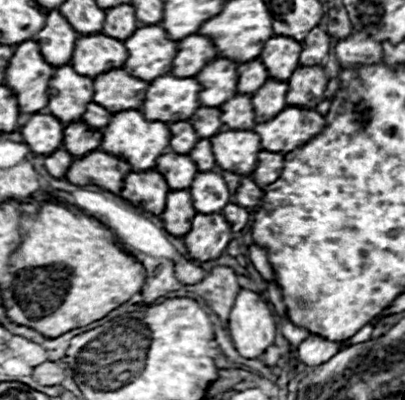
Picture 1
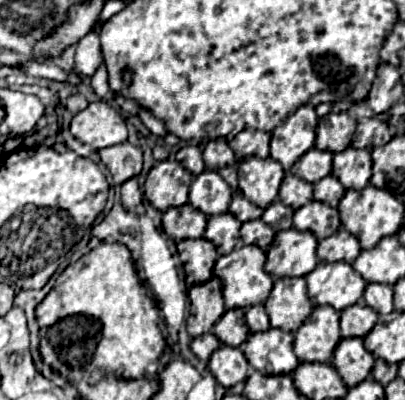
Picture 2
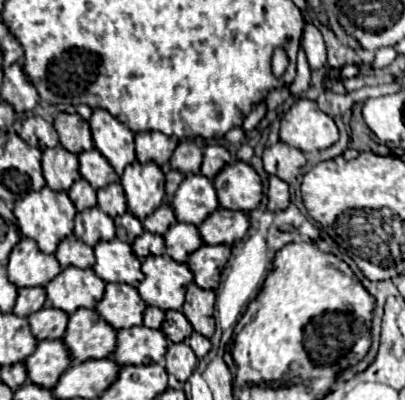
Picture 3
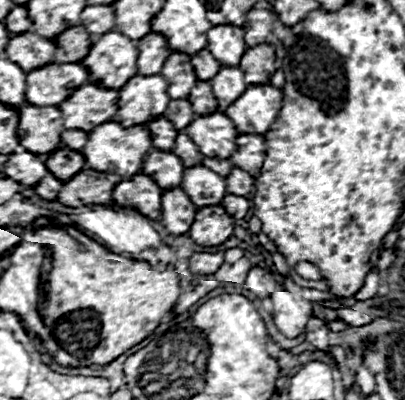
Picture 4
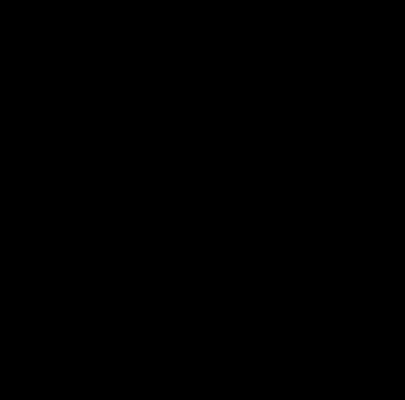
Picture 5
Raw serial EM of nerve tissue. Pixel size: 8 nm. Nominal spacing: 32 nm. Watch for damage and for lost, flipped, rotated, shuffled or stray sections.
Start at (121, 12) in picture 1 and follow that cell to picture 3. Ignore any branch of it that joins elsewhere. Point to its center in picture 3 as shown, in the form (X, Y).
(48, 323)

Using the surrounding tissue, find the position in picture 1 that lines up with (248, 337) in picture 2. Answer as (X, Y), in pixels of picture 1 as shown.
(76, 120)

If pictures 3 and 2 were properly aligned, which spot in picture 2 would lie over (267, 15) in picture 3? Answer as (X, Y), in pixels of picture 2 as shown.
(139, 32)

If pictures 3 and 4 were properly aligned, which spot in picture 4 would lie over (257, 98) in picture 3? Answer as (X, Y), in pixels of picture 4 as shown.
(279, 245)

